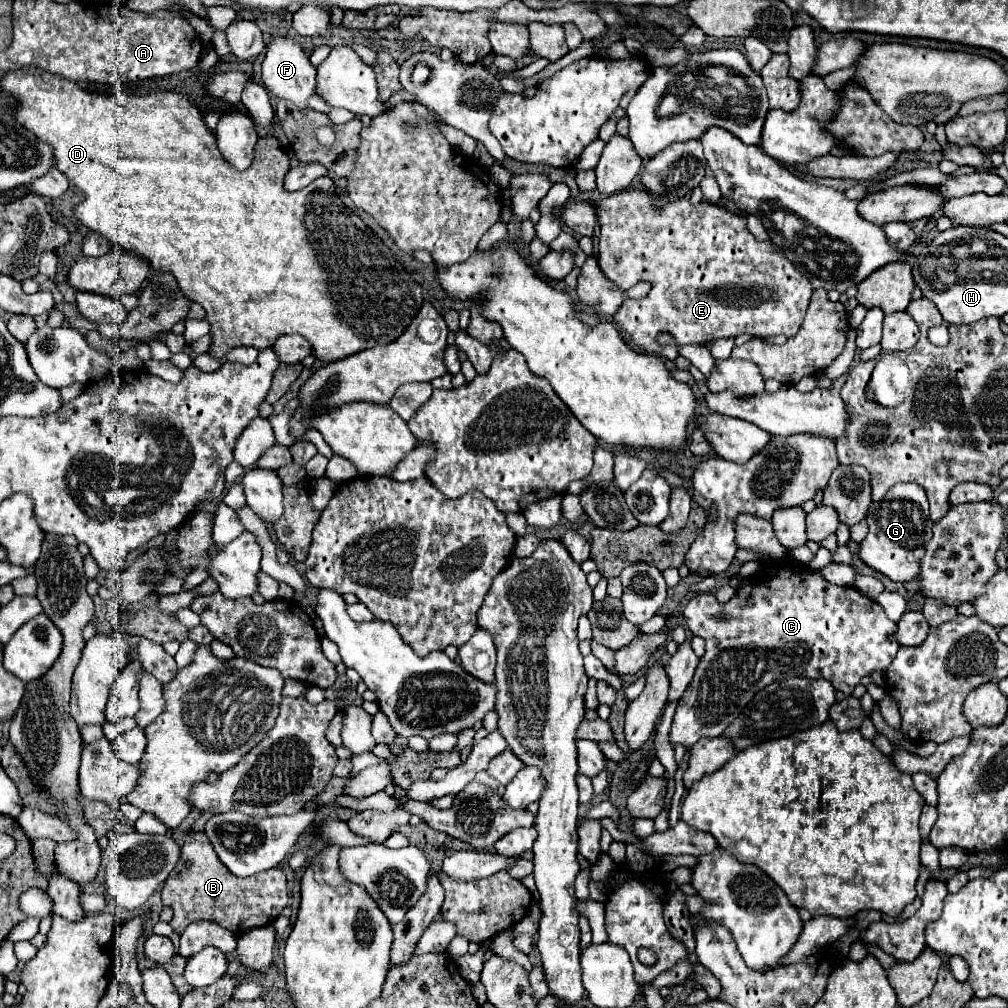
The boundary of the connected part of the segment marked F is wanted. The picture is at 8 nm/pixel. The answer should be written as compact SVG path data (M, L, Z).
M275 36L273 44L267 46L267 58L263 60L263 82L269 92L279 98L297 102L297 106L307 106L309 96L315 94L315 68L309 62L299 40L291 36Z

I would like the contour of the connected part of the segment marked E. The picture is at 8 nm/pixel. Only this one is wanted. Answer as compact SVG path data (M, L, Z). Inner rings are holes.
M629 190L629 192L619 192L613 196L607 196L605 200L601 200L597 204L597 214L599 214L599 224L601 224L601 238L599 238L599 268L603 270L603 274L619 288L619 290L629 290L631 286L635 286L641 280L647 280L651 284L651 290L645 298L633 300L633 298L625 298L623 306L619 308L619 312L613 316L613 322L625 332L625 336L631 340L631 344L647 354L655 354L659 358L667 358L667 360L675 360L679 346L683 344L707 344L719 338L735 338L739 334L757 334L757 336L775 336L775 334L785 334L787 338L791 338L793 334L797 334L797 330L801 328L805 310L809 306L813 288L811 282L785 258L785 254L781 254L781 250L777 246L773 246L773 242L765 240L759 242L753 238L753 234L747 230L745 226L745 218L737 216L717 204L709 204L709 202L699 202L699 204L691 204L687 198L681 198L677 202L671 202L669 206L657 210L651 206L651 196L645 194L643 190ZM661 332L667 332L673 340L669 344L661 344L657 340L657 336Z

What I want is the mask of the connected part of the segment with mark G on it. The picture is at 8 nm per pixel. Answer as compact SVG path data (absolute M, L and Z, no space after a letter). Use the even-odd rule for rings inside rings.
M895 484L883 500L871 502L867 510L869 532L861 542L859 558L879 574L893 582L909 582L917 578L917 562L925 554L925 544L931 538L933 522L929 518L929 504L925 492L917 484Z

